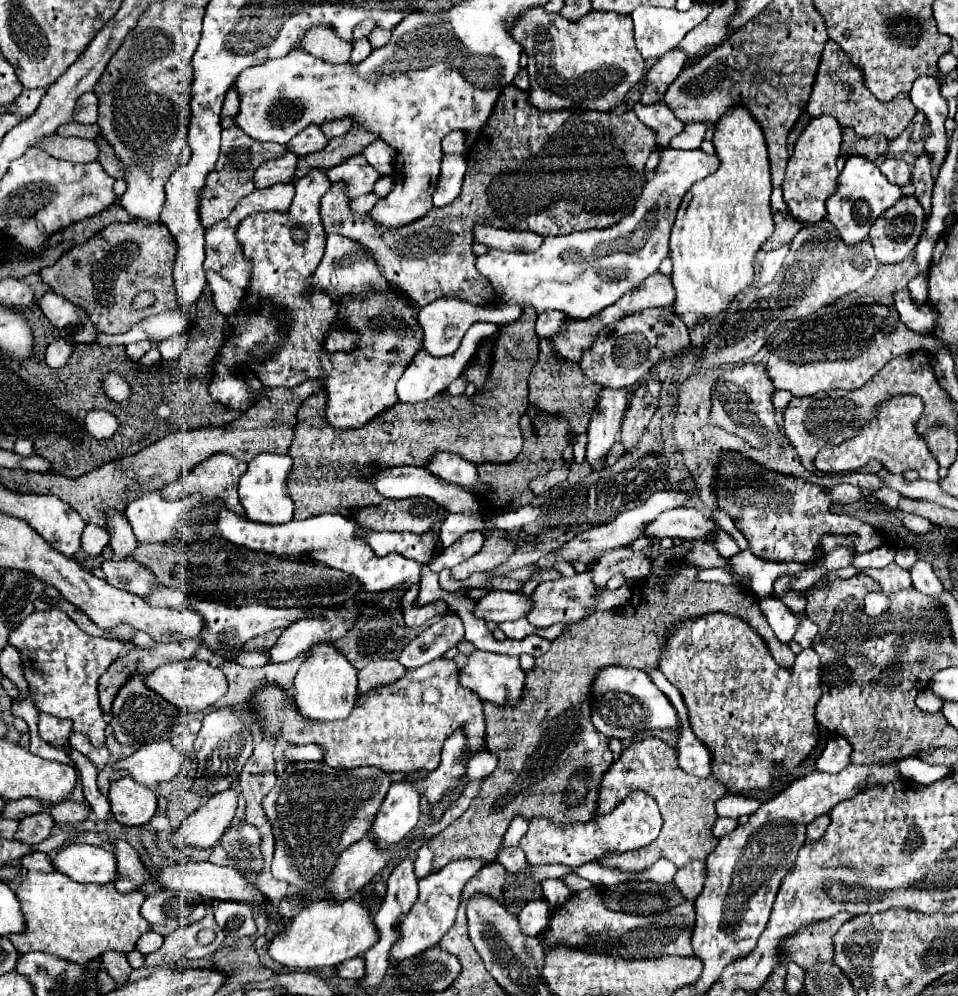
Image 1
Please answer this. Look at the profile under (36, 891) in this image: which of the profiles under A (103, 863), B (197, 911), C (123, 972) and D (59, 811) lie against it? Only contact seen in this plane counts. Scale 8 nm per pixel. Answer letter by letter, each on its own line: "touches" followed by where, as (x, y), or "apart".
A: touches (83, 882)
B: touches (141, 914)
C: touches (115, 950)
D: apart

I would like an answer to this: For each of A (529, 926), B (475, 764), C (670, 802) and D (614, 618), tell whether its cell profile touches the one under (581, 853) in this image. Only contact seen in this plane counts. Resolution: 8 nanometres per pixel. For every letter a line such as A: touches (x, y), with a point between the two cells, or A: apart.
A: apart
B: apart
C: touches (623, 800)
D: touches (562, 823)

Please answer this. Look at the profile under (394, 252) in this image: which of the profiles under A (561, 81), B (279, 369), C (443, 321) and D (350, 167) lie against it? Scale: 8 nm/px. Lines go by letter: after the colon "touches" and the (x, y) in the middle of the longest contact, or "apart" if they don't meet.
A: touches (564, 108)
B: touches (319, 211)
C: touches (460, 299)
D: touches (343, 190)

